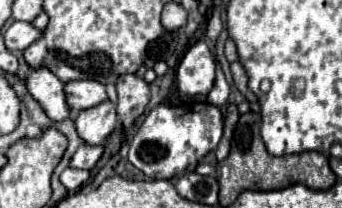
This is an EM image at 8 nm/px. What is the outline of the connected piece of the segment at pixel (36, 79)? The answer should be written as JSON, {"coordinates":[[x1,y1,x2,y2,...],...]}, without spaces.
{"coordinates":[[31,69,27,77,27,89,35,101,43,107,51,121,65,121,71,109,65,101,65,85,49,69]]}

